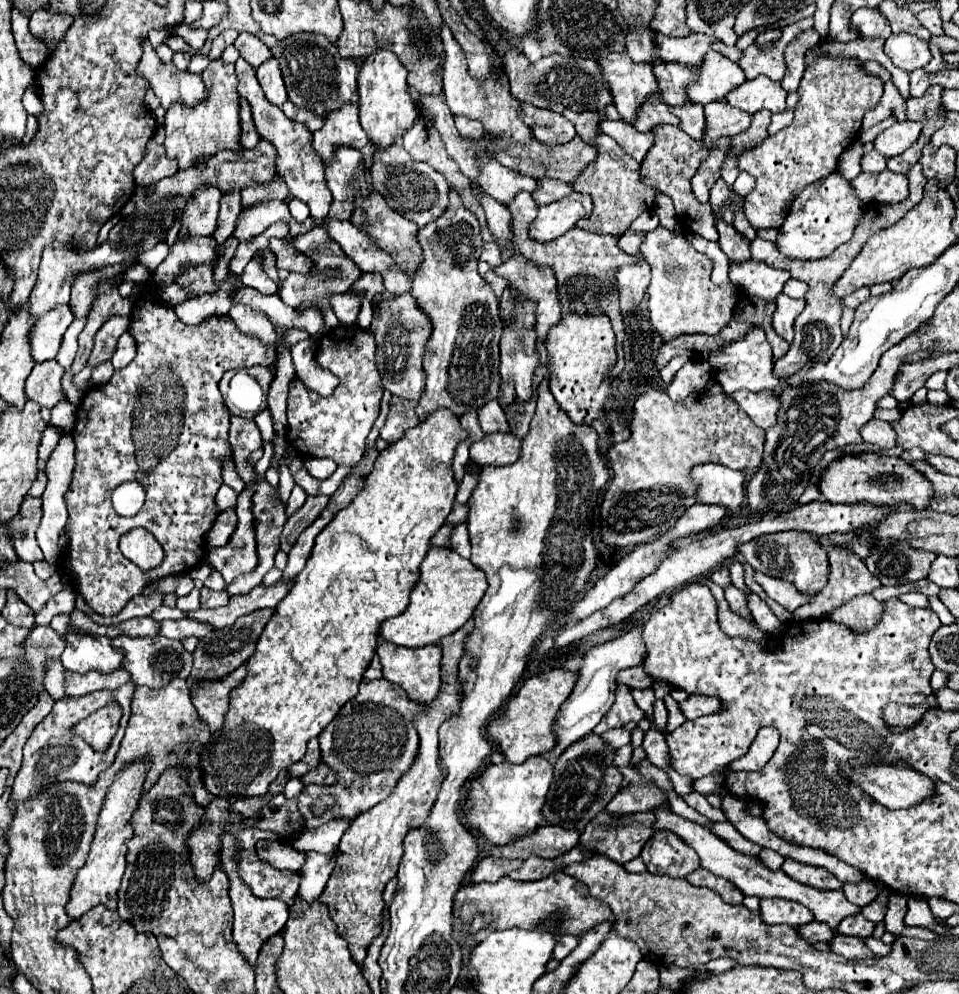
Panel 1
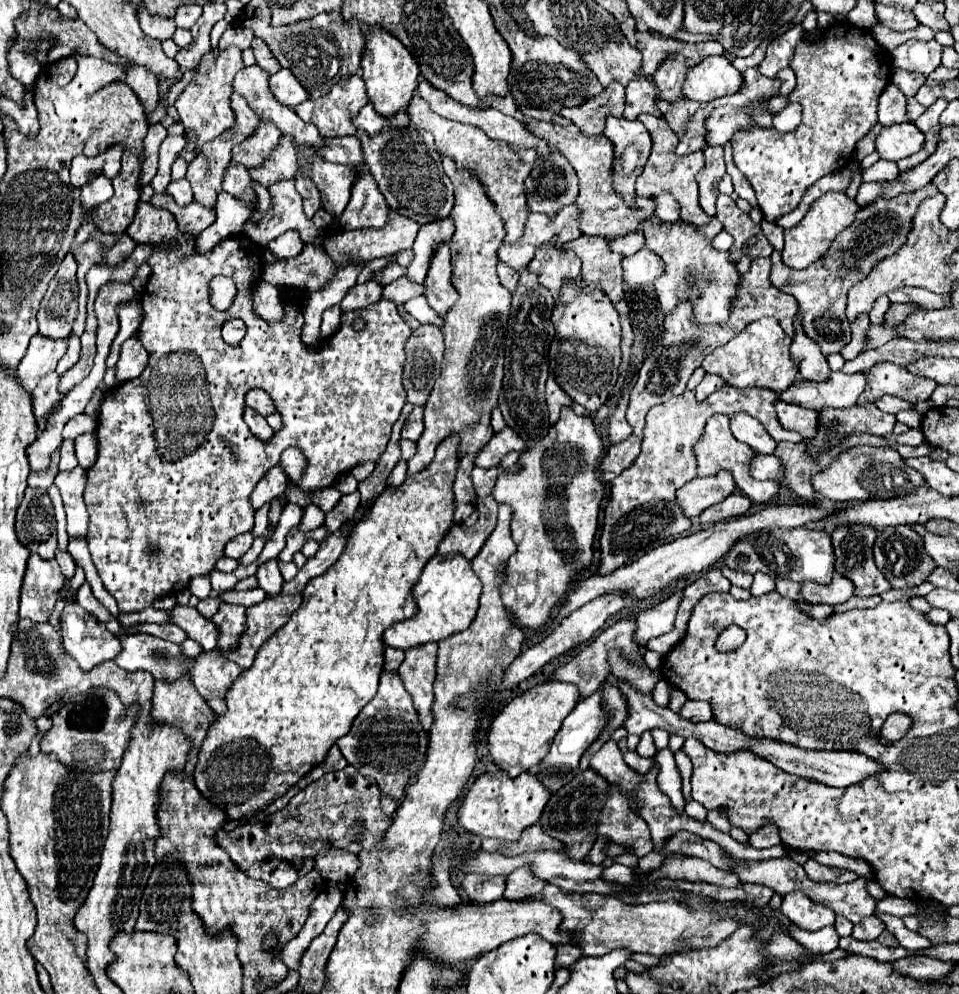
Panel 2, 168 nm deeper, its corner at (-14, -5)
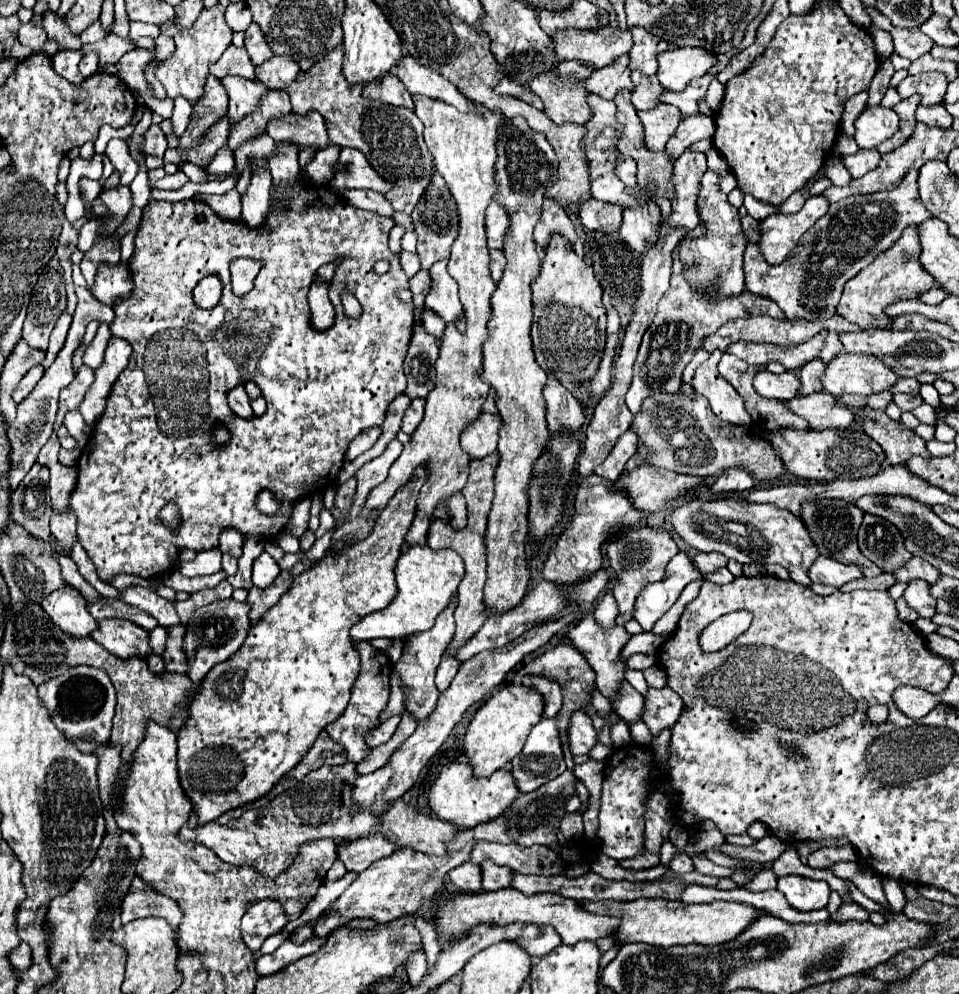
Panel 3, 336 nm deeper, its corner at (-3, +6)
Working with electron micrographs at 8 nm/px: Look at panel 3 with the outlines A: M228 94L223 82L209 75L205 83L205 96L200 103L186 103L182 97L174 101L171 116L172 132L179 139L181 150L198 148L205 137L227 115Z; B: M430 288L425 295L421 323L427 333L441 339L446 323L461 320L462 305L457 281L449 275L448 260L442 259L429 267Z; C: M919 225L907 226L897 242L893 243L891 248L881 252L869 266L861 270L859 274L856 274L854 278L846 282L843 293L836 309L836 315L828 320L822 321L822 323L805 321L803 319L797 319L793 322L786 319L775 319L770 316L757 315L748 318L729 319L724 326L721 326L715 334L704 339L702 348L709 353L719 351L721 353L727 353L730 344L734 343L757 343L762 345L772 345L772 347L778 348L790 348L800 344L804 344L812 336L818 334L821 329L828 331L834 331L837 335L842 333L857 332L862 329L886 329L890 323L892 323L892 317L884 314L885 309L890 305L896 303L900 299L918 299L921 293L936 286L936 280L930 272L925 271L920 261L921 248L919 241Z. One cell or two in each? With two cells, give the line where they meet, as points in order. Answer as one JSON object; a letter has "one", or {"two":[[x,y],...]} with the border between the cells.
{"A":{"two":[[193,105],[190,121],[179,139]]},"B":{"two":[[424,305],[432,308],[445,323]]},"C":{"two":[[836,315],[845,317],[861,329]]}}

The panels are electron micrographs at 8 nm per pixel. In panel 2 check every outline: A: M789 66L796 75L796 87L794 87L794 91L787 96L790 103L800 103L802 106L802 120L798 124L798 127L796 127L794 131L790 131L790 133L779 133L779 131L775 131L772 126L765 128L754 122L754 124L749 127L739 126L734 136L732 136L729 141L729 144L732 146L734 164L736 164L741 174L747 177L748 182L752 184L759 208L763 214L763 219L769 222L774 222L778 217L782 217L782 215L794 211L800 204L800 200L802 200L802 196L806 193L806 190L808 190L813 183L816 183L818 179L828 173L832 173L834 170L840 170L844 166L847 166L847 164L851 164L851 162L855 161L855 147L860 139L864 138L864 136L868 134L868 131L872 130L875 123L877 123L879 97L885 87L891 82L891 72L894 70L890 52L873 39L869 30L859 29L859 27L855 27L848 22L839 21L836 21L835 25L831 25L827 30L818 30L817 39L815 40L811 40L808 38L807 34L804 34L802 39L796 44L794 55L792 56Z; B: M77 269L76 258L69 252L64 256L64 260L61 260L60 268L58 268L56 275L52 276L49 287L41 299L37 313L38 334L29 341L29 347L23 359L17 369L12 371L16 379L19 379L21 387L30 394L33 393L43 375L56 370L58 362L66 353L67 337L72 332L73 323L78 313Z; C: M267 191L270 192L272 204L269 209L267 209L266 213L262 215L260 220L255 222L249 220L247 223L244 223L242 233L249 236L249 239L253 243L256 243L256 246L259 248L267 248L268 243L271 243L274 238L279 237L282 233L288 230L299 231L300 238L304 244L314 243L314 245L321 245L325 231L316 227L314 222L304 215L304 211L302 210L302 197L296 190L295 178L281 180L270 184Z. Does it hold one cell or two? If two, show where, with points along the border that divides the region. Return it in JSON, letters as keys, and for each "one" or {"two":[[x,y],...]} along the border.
{"A":"one","B":{"two":[[38,334],[54,339],[66,338]]},"C":"one"}

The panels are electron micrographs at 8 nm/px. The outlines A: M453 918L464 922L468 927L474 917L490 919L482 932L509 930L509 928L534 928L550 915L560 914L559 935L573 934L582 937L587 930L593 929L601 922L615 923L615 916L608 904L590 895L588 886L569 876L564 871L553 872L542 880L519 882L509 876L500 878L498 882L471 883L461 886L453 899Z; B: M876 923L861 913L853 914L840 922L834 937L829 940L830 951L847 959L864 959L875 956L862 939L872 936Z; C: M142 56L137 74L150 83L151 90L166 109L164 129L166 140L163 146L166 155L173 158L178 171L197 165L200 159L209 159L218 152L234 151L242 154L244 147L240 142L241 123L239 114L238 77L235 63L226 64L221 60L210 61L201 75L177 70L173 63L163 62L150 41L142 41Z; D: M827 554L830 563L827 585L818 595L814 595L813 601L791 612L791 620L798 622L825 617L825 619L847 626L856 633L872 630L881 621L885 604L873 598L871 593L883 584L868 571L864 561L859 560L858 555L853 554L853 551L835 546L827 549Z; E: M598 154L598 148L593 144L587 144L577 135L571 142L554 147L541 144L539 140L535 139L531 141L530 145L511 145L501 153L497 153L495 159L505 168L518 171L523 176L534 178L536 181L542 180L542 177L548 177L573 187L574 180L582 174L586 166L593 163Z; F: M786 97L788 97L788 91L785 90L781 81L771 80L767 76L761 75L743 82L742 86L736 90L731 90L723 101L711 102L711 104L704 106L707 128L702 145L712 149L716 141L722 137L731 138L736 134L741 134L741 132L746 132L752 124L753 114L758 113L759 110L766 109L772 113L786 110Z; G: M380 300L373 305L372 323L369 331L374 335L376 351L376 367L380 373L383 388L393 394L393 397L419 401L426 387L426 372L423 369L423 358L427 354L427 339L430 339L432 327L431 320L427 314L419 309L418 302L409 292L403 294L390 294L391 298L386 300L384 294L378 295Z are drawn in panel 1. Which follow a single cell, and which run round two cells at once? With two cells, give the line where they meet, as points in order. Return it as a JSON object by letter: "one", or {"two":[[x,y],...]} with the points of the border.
{"A":"one","B":{"two":[[836,932],[854,935],[861,939]]},"C":{"two":[[201,75],[206,96],[192,106],[175,101],[166,111]]},"D":{"two":[[870,595],[854,596],[845,604],[840,605],[824,616]]},"E":"one","F":{"two":[[724,99],[727,103],[744,109],[752,115]]},"G":"one"}

